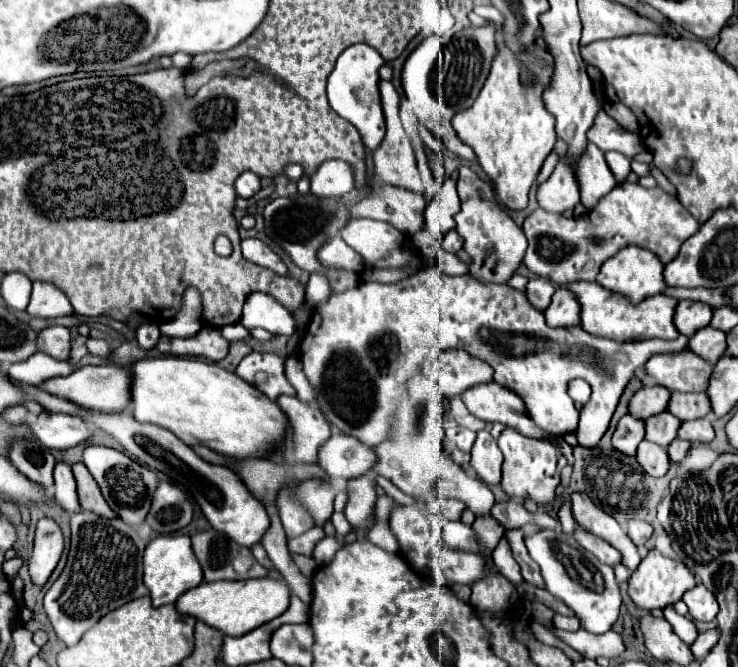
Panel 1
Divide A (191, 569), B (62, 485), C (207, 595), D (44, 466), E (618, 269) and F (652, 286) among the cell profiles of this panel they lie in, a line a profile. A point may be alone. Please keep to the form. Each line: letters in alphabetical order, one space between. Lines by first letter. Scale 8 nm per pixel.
A
B
C
D
E F

